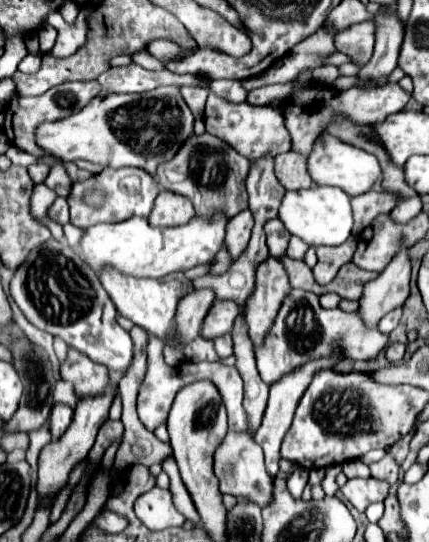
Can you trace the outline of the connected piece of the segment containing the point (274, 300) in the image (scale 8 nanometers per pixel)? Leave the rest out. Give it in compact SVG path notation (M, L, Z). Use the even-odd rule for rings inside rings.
M267 259L257 269L257 285L253 295L247 299L245 323L249 327L249 337L253 345L261 345L273 319L289 295L291 283L287 271L279 259Z

